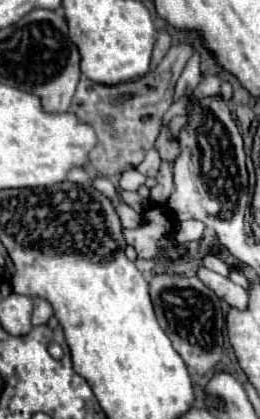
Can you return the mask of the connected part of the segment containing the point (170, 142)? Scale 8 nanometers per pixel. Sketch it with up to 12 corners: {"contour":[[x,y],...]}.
{"contour":[[166,127],[162,129],[156,149],[160,157],[174,161],[178,155],[176,139],[170,139]]}

